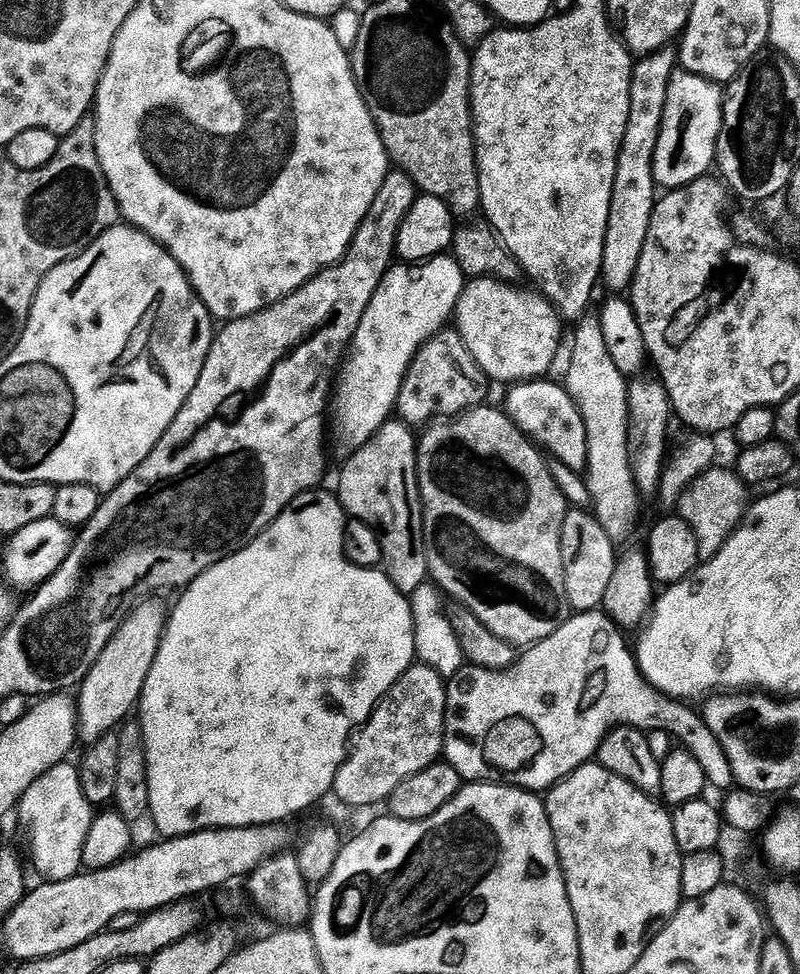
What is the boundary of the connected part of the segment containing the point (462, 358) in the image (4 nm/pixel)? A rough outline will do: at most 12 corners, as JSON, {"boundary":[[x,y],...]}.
{"boundary":[[455,330],[420,345],[402,391],[420,420],[483,405],[490,387]]}

